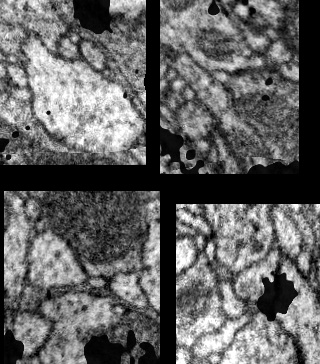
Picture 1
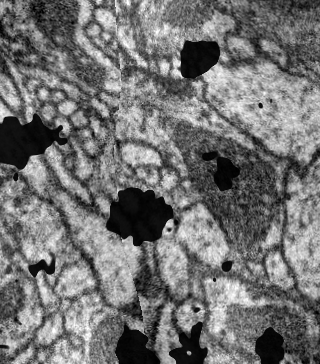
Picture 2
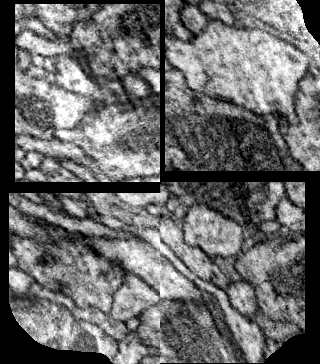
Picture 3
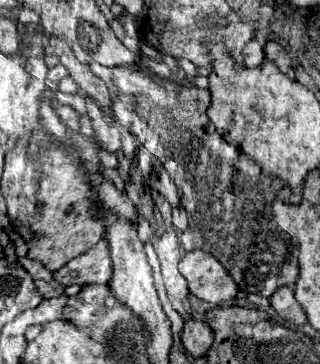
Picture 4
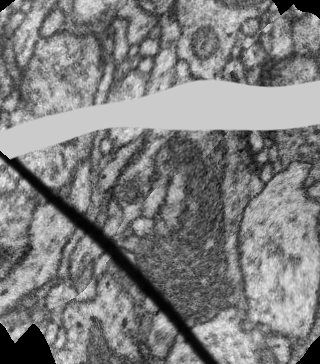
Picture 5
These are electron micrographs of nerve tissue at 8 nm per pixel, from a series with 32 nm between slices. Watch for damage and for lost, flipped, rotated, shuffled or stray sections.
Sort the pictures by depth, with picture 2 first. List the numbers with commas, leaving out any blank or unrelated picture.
2, 3, 4, 5, 1

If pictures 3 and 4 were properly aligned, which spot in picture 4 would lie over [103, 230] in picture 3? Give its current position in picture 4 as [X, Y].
[110, 192]

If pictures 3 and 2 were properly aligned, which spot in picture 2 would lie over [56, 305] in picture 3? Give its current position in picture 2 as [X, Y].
[3, 240]

